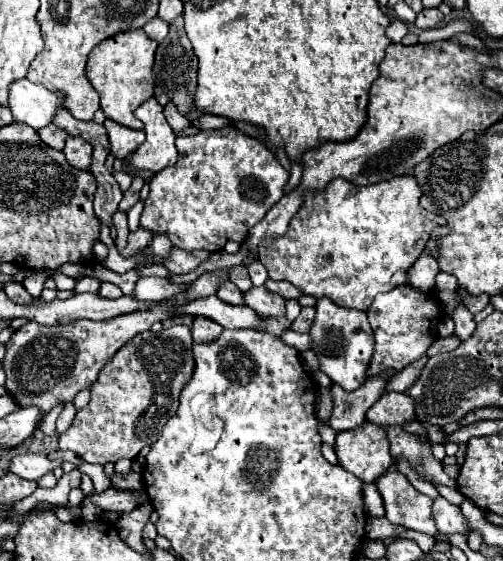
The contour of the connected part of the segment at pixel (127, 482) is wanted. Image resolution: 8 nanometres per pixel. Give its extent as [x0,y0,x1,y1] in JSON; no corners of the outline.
[111,471,143,490]

